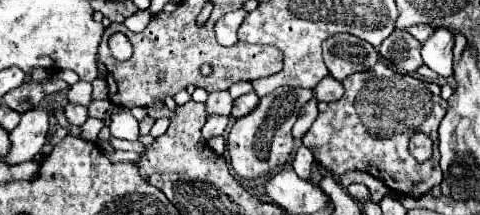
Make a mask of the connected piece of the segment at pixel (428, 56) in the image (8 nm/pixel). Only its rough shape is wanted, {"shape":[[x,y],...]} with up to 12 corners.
{"shape":[[437,29],[423,43],[423,63],[453,75],[453,33]]}

